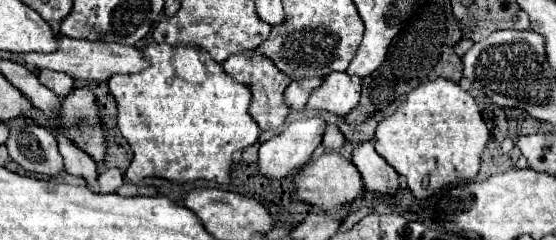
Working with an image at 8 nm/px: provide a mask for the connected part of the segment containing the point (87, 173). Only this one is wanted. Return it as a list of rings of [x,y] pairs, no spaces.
[[[56,126],[52,132],[58,138],[58,148],[60,148],[60,154],[64,156],[66,172],[72,176],[84,178],[90,188],[98,188],[98,180],[96,180],[98,178],[98,166],[96,166],[96,162],[90,156],[86,156],[86,152],[76,148],[60,130],[56,130]]]

